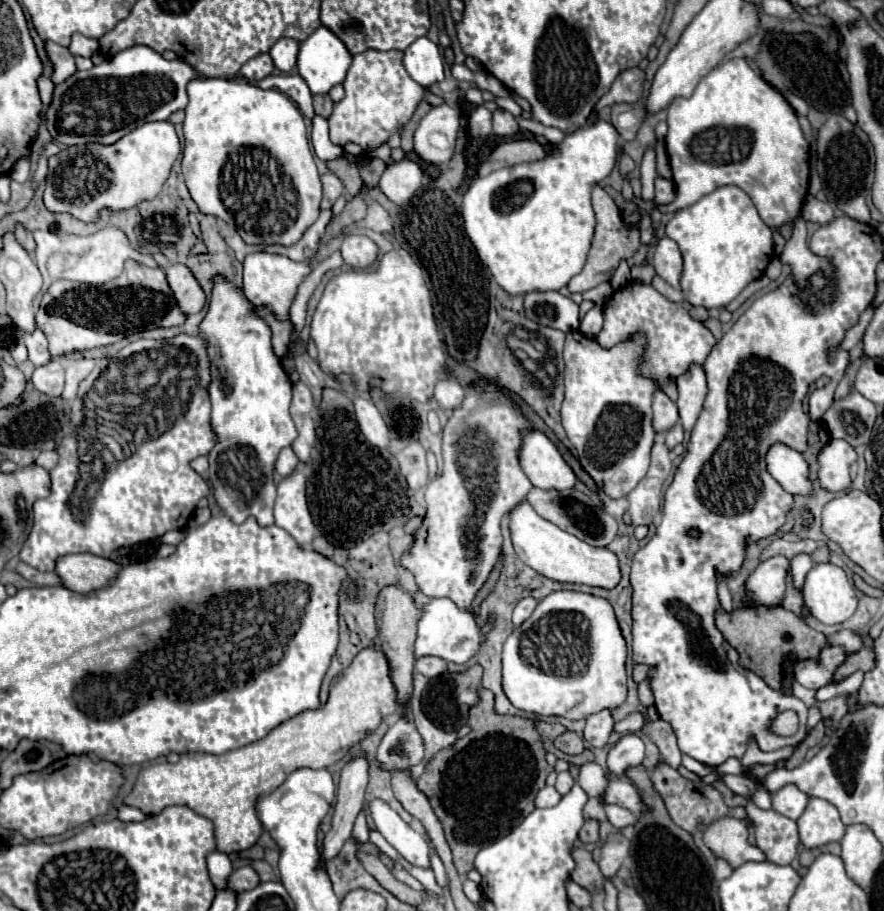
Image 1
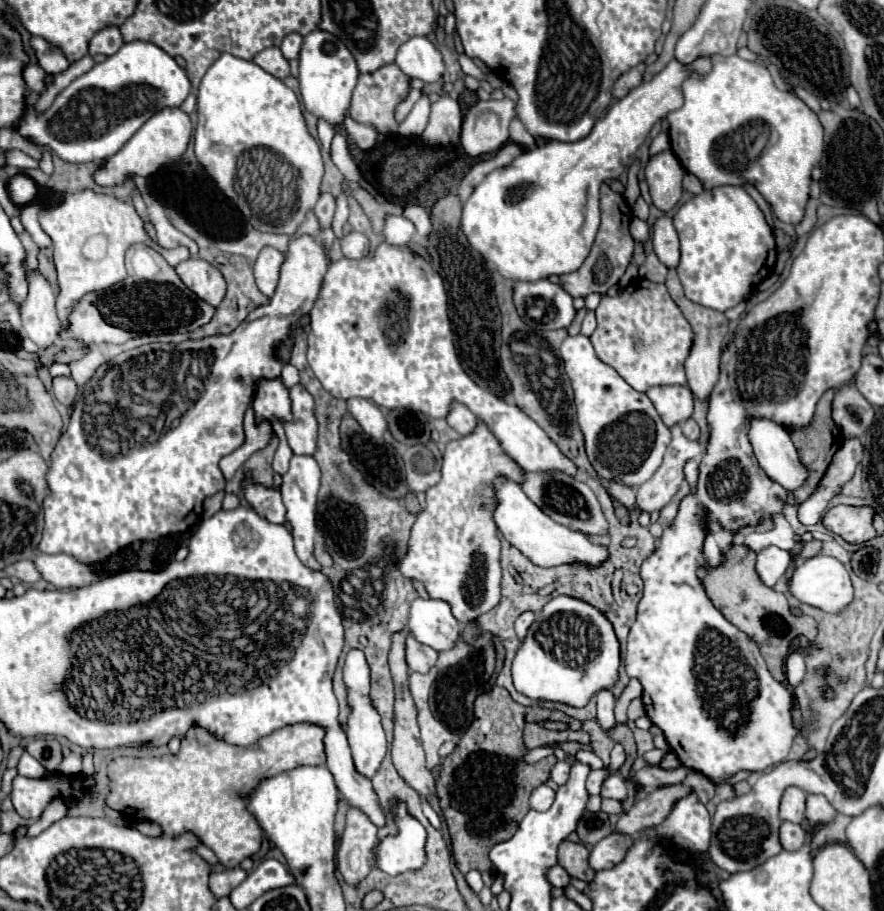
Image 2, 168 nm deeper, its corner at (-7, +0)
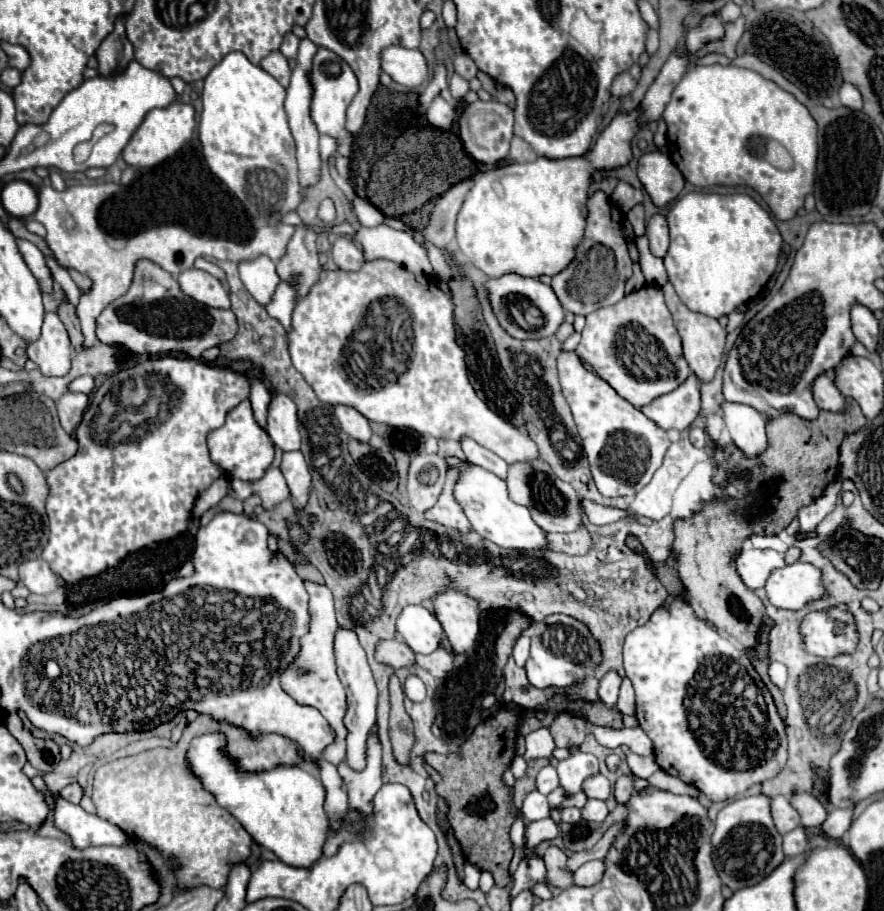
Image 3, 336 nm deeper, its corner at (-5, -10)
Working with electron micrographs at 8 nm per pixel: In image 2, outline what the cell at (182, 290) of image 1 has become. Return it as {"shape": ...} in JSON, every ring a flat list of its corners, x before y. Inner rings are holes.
{"shape":[[186,259,176,267,176,273,188,289,198,293,206,303,218,307,226,295,226,281,218,267,204,259]]}

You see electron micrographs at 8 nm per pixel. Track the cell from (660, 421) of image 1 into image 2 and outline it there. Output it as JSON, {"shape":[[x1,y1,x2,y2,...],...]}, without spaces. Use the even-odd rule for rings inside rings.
{"shape":[[666,385,666,387,654,387,646,393,650,401,654,403,658,415,662,417,666,427,678,425,692,417,694,409,694,395,684,385]]}

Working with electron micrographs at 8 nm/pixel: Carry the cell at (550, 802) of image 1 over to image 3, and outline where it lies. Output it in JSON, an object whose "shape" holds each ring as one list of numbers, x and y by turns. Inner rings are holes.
{"shape":[[540,791,528,793,524,799,524,805,522,805,522,815,526,821,546,819,550,815,550,805,548,805,546,795,542,795]]}

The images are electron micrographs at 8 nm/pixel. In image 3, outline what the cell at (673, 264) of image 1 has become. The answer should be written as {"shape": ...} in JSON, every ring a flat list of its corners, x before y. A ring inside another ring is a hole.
{"shape":[[654,215,650,219,650,223,646,225,646,237,650,239,652,255,664,259,664,255,668,253,670,237,668,237,668,223,666,223,666,219,662,215]]}

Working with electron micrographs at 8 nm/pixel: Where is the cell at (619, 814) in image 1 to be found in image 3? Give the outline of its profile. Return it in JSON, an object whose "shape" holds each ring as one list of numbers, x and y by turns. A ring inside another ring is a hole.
{"shape":[[588,799,588,803,582,809,582,817,586,821,604,821,608,817,608,807,606,807,604,801]]}

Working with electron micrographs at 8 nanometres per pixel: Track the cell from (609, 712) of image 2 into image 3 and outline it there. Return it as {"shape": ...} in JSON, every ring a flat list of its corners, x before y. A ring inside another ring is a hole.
{"shape":[[610,671,602,681,600,681,600,689,598,689,598,701,608,707,614,709,616,705,616,697,618,697,618,689,620,689,620,677,616,671]]}

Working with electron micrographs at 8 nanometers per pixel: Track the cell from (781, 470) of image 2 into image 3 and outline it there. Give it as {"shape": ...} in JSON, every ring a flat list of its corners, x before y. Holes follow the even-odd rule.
{"shape":[[722,403,722,417,734,445,750,459,768,449,766,419,752,407,740,403]]}

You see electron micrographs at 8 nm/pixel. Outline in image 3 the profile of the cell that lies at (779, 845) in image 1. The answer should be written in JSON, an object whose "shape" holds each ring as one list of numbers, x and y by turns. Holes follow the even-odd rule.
{"shape":[[796,827,788,835,784,835,784,853,788,857,800,855,806,849,806,831,804,827]]}

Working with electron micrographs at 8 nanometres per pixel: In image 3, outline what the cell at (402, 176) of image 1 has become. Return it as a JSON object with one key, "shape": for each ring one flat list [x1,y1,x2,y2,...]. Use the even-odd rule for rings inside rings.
{"shape":[[424,239,424,249,426,249,426,253,428,253,428,259,430,259,436,275,440,275,442,279,454,277,452,267,450,267,450,263,448,263,448,259,446,259,446,253,444,253,442,249,438,249,434,243,428,243,426,239]]}

